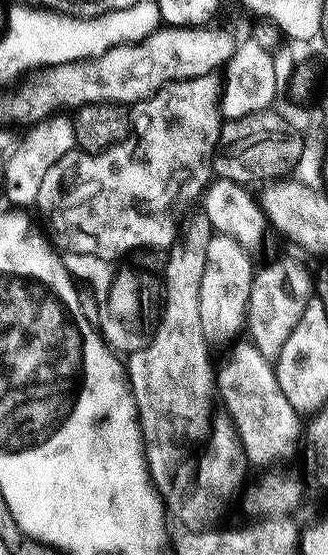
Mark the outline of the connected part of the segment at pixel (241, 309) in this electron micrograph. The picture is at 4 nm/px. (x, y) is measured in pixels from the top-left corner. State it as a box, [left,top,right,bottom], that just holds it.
[199,233,255,344]

